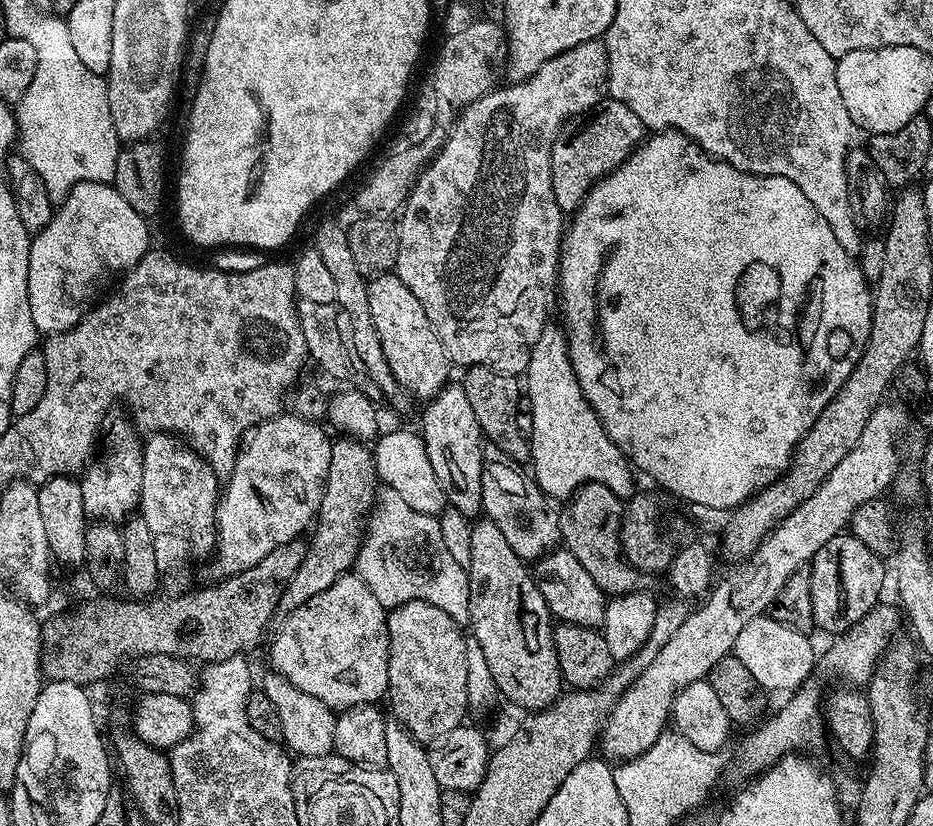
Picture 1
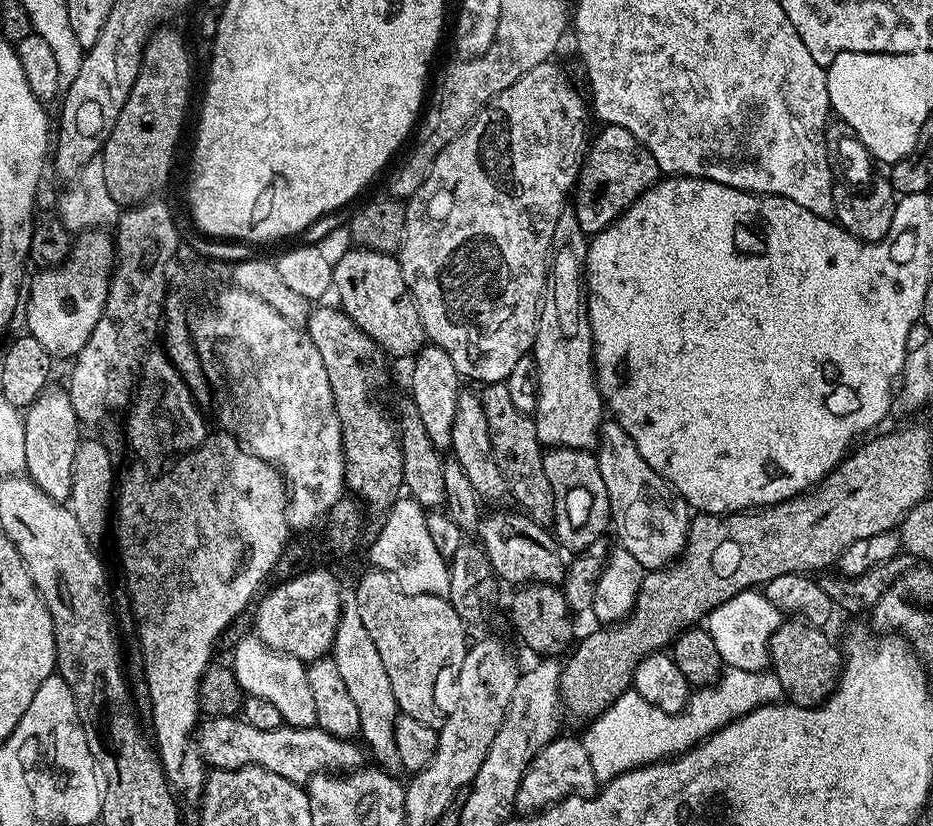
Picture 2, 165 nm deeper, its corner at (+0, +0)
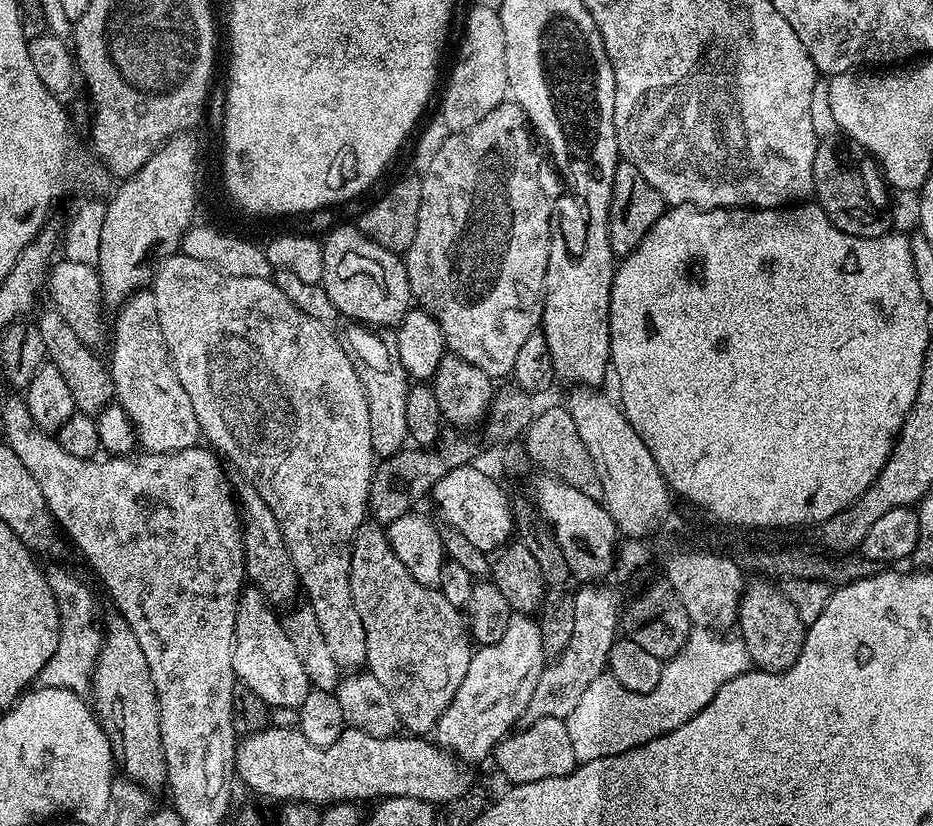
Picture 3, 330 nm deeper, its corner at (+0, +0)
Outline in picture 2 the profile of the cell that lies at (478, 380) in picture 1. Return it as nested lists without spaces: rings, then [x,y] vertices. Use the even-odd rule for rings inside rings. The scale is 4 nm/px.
[[[504,382],[483,385],[479,397],[482,410],[486,410],[486,426],[490,426],[492,461],[498,466],[502,478],[506,478],[511,499],[516,499],[525,508],[521,509],[536,523],[551,525],[556,518],[554,490],[550,490],[550,481],[546,479],[545,449],[538,438],[535,419],[514,406]]]

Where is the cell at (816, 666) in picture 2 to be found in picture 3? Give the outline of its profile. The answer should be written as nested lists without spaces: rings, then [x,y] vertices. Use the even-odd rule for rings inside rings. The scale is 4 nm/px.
[[[752,578],[745,583],[744,595],[740,598],[739,628],[739,639],[743,640],[746,650],[750,650],[752,663],[761,672],[785,672],[787,668],[794,666],[798,654],[802,654],[806,626],[802,618],[798,618],[798,610],[794,610],[794,602],[786,598],[783,587],[777,586],[771,579]]]

